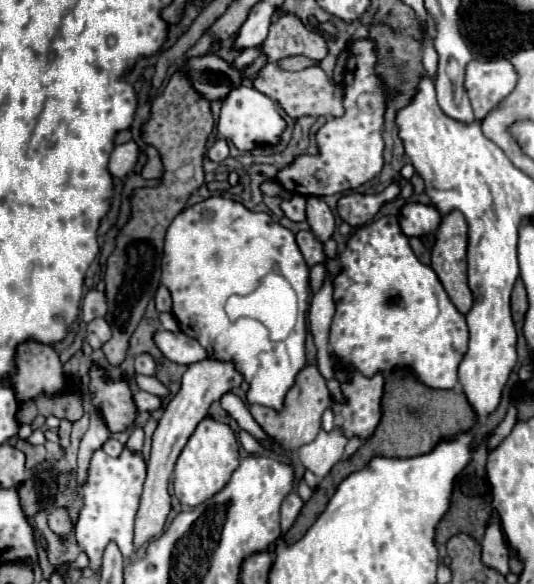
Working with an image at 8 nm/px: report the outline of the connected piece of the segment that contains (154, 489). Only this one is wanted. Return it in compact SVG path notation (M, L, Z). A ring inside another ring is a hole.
M203 359L199 363L189 365L189 369L183 373L181 389L171 399L171 403L167 405L167 409L165 409L165 413L163 413L163 417L161 417L155 433L153 433L153 449L151 449L151 457L147 463L147 479L145 479L145 487L143 487L141 507L139 507L137 519L135 519L135 539L133 539L135 549L153 541L165 529L167 515L171 511L171 495L167 491L169 477L173 475L175 461L177 461L179 453L183 451L185 443L189 441L191 433L195 431L199 421L207 415L211 403L219 401L225 393L233 391L241 383L243 383L243 375L239 373L239 369L235 367L233 361Z

